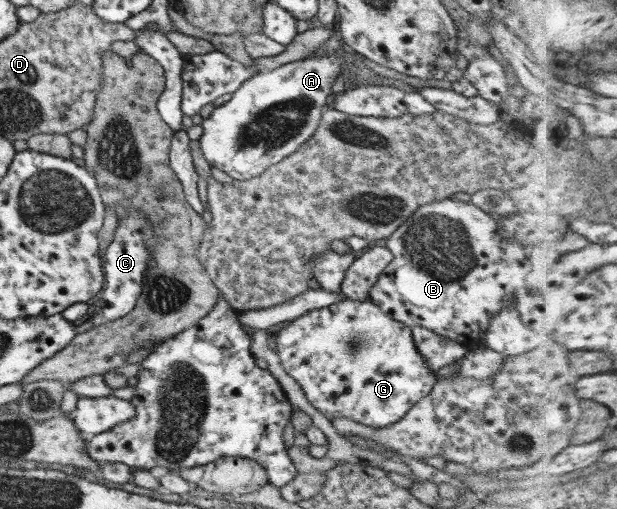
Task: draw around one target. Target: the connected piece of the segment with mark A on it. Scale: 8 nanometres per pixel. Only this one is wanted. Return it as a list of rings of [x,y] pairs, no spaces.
[[[343,56],[304,58],[283,64],[272,71],[258,71],[257,75],[245,81],[223,105],[214,108],[210,117],[203,119],[203,134],[200,137],[201,150],[208,165],[217,167],[233,179],[243,181],[258,176],[270,165],[277,164],[297,149],[318,129],[324,109],[333,95],[332,85],[347,66]]]

